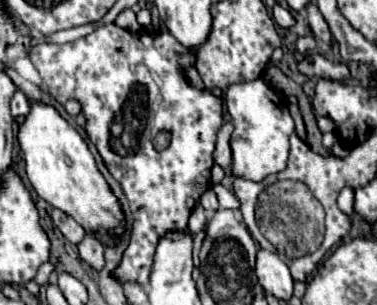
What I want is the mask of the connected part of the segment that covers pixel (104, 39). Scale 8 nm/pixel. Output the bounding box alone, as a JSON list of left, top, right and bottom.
[30,24,222,284]

